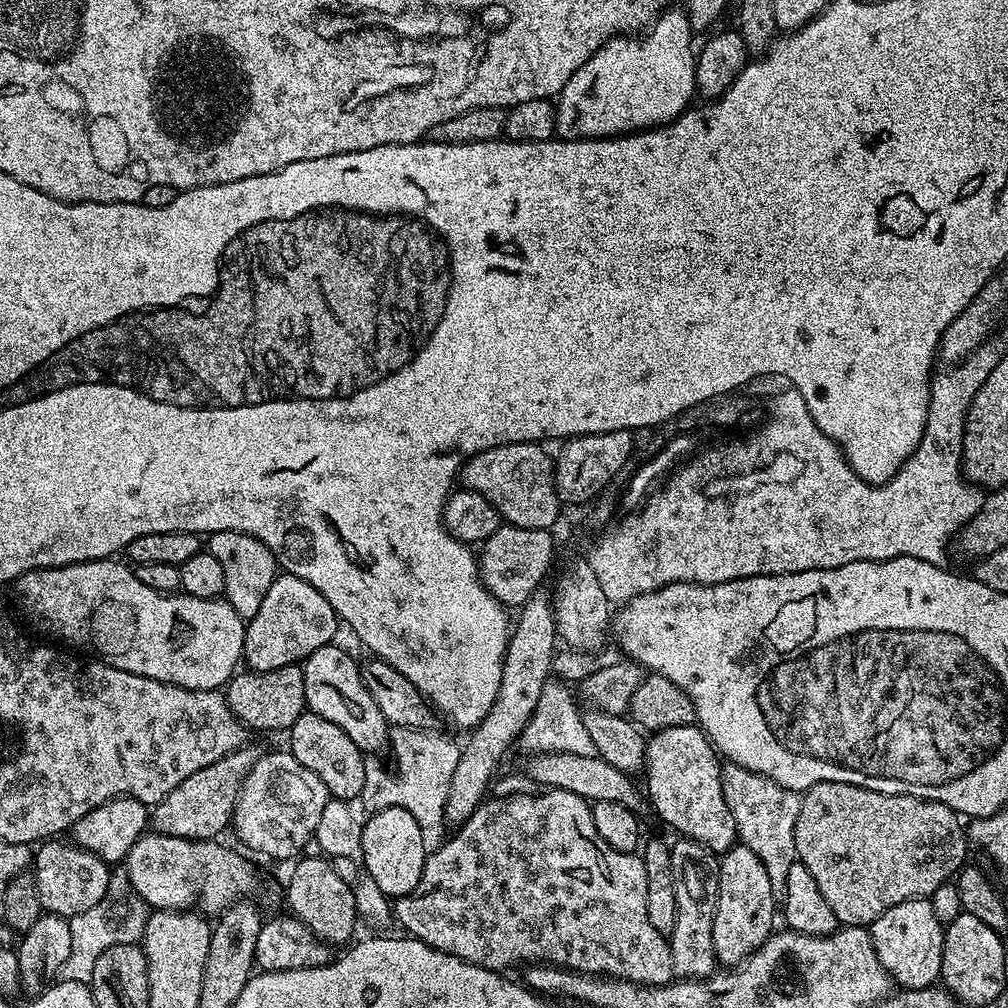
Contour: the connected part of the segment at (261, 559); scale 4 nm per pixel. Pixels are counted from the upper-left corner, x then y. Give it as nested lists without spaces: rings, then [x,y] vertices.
[[[238,530],[211,533],[206,540],[206,551],[214,554],[218,562],[222,562],[222,571],[226,574],[223,599],[227,600],[230,606],[234,606],[234,610],[244,621],[252,620],[266,598],[266,590],[270,590],[270,586],[276,581],[276,555],[258,538],[242,534]]]

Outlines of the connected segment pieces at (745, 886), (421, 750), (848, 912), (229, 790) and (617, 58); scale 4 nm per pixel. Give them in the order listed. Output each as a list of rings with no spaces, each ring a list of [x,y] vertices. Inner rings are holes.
[[[735,843],[732,845],[731,850],[723,853],[720,856],[720,885],[718,886],[718,906],[716,907],[716,913],[714,914],[714,950],[716,951],[716,959],[721,965],[735,966],[744,963],[748,957],[753,956],[755,952],[761,948],[761,946],[768,941],[769,936],[774,931],[774,925],[772,925],[772,919],[778,916],[778,896],[773,892],[770,886],[770,877],[766,874],[766,866],[762,866],[762,861],[758,859],[758,854],[754,854],[754,850],[750,850],[745,844]]]
[[[392,728],[390,732],[390,753],[396,759],[396,772],[391,772],[384,764],[379,764],[379,759],[366,759],[366,786],[362,786],[360,800],[368,807],[369,813],[381,812],[387,808],[401,808],[420,823],[425,830],[436,828],[445,823],[444,811],[446,810],[446,794],[450,794],[450,780],[454,778],[454,770],[458,767],[461,745],[455,744],[448,736],[443,736],[437,730],[427,728]]]
[[[821,780],[803,793],[800,801],[802,810],[798,810],[798,826],[794,826],[796,859],[810,870],[841,925],[871,926],[898,902],[930,898],[965,867],[970,849],[968,833],[957,812],[942,802],[906,794],[882,794],[833,780]]]
[[[241,746],[235,752],[218,758],[210,766],[190,774],[186,782],[174,786],[162,802],[158,802],[150,812],[150,828],[161,836],[177,836],[187,840],[215,840],[232,823],[236,803],[240,800],[240,791],[244,782],[256,767],[262,755],[261,749]]]
[[[672,11],[661,12],[641,36],[629,34],[606,41],[597,55],[574,70],[555,101],[559,139],[602,140],[659,128],[686,111],[697,95],[698,52],[688,48],[694,25],[687,11]]]

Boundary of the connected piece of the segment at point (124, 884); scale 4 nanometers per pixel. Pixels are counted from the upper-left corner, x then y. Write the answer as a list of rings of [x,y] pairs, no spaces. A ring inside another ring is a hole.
[[[113,875],[108,887],[107,906],[99,904],[94,910],[86,910],[86,914],[78,914],[68,920],[70,926],[70,958],[62,962],[60,976],[70,982],[82,982],[91,985],[94,974],[94,962],[102,955],[102,950],[110,950],[115,944],[135,944],[143,941],[144,927],[148,925],[149,909],[143,900],[134,898],[130,891],[127,875]],[[132,900],[132,901],[131,901]],[[129,903],[129,904],[128,904]],[[128,904],[128,913],[119,920],[108,907],[124,908]]]

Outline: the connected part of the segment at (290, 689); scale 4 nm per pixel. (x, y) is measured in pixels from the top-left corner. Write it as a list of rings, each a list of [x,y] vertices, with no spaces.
[[[291,664],[265,672],[237,671],[226,685],[226,699],[230,710],[245,729],[257,728],[260,732],[276,732],[279,728],[287,730],[294,722],[298,722],[298,718],[306,710],[306,678],[303,667]]]

